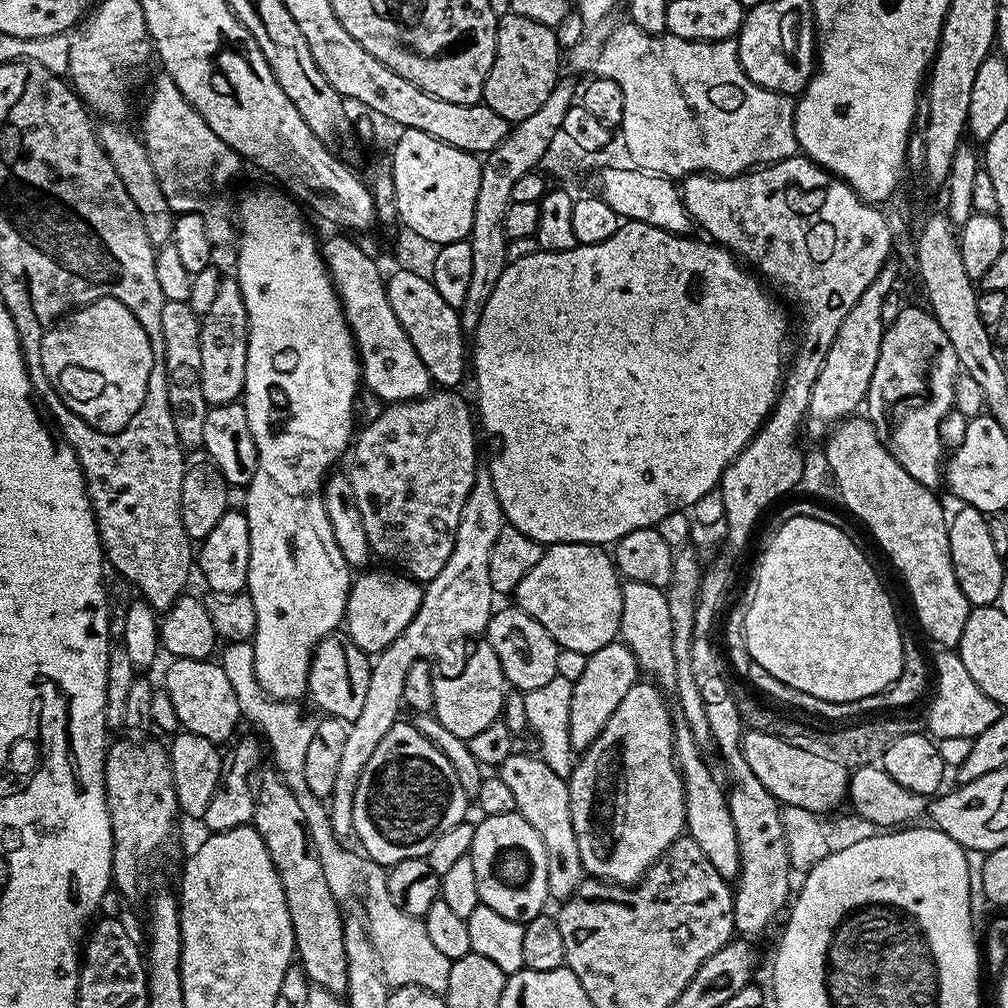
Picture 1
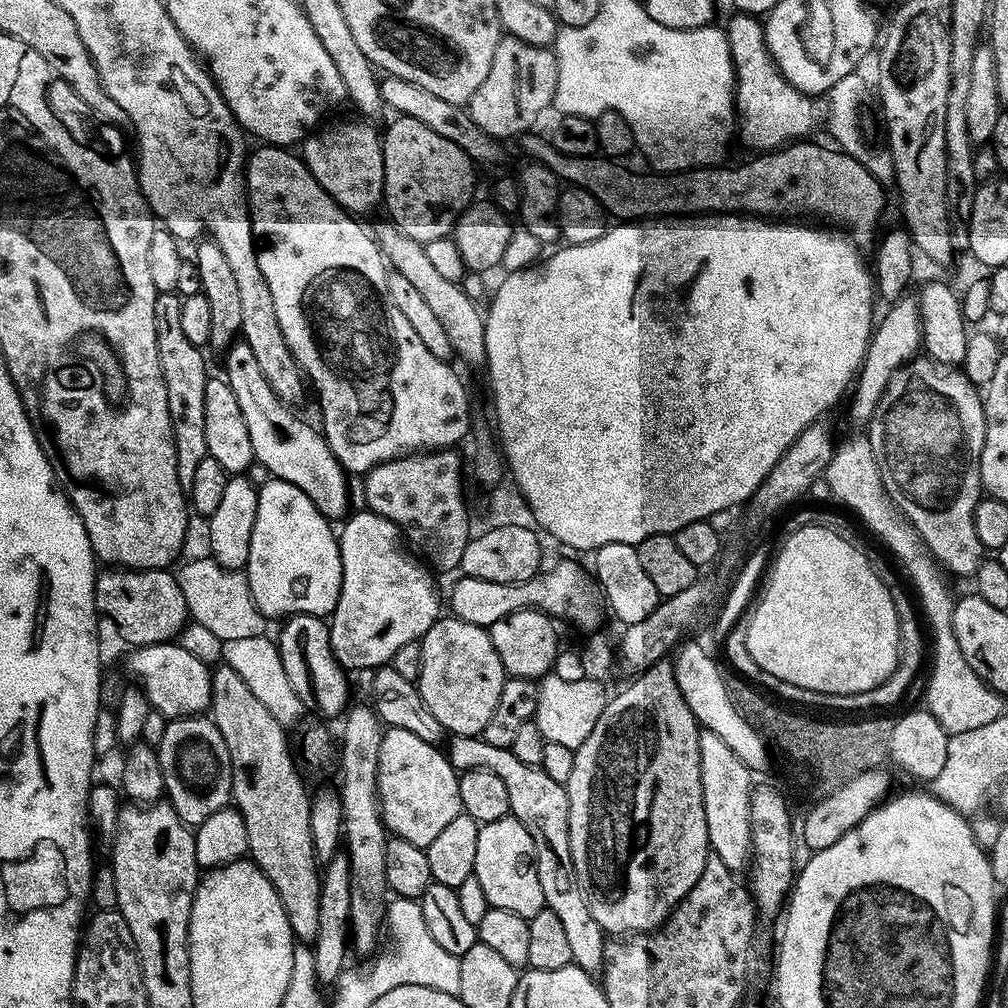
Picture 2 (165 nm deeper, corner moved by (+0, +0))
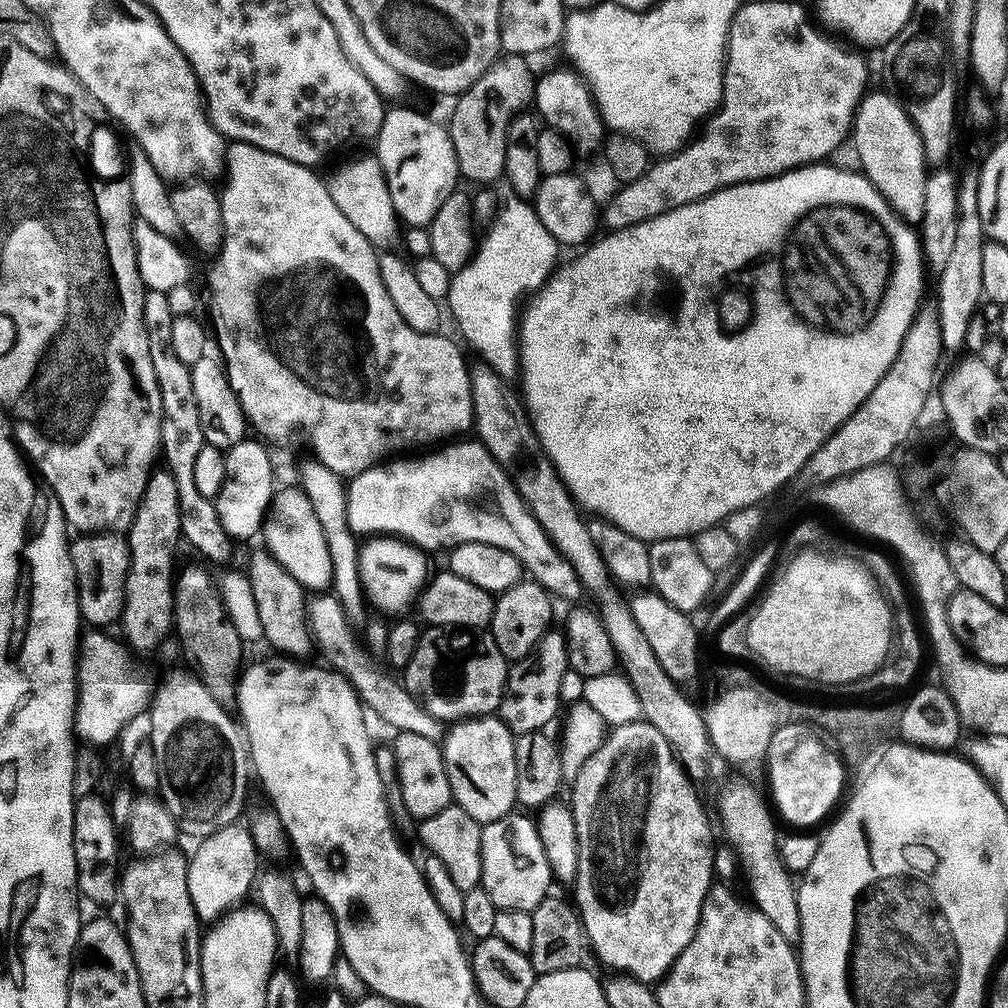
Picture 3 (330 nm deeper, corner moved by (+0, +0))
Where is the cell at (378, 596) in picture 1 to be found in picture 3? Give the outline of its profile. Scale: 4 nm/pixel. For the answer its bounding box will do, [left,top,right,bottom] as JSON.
[358,534,430,614]

